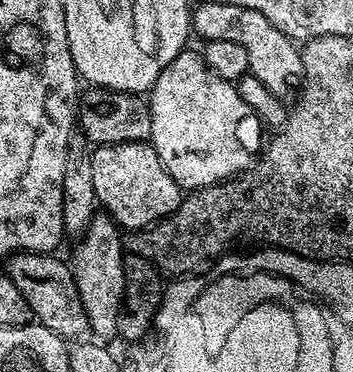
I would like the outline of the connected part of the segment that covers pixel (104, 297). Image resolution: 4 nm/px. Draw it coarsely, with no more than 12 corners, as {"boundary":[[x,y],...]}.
{"boundary":[[95,215],[69,257],[96,338],[115,337],[125,250],[110,217]]}

